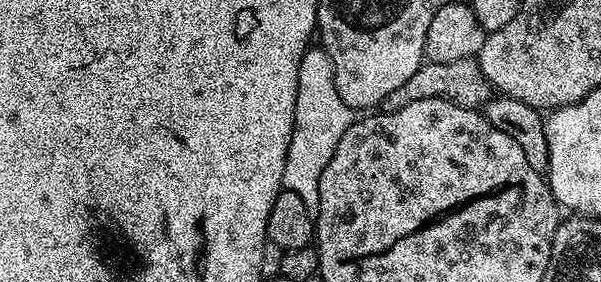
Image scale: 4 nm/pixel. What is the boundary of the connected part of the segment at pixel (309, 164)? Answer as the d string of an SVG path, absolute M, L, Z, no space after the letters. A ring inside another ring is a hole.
M321 46L307 48L304 58L300 58L300 74L296 74L294 129L282 175L283 189L298 194L304 206L317 209L320 202L320 174L324 174L324 166L332 162L332 154L336 154L340 138L348 134L355 119L355 109L348 107L344 98L340 98L340 90L336 90L332 58L328 58L326 49Z

